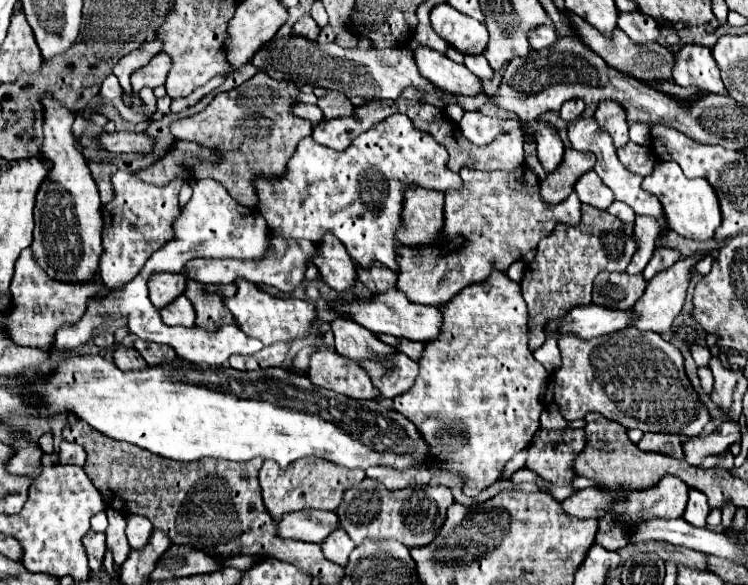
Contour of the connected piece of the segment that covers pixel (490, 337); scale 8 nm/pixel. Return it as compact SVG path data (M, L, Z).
M493 271L485 283L465 287L465 291L441 309L445 311L445 335L427 343L413 387L393 399L393 409L409 415L409 419L417 423L417 429L425 435L431 447L429 461L435 467L463 475L467 479L463 487L465 495L475 497L481 489L501 477L505 465L517 451L531 443L539 429L549 373L529 351L527 305L519 283L511 281L505 273Z

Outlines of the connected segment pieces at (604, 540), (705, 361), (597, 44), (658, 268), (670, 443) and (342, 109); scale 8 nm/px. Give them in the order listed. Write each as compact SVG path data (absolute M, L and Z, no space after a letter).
M665 475L653 487L629 493L625 499L619 499L617 503L613 503L613 507L609 511L605 511L603 517L599 517L599 529L597 529L597 535L595 535L595 543L601 543L603 547L609 547L613 551L621 549L621 547L627 547L631 543L629 541L631 539L629 525L637 525L637 523L649 521L649 519L677 519L677 517L683 517L685 503L687 503L687 485L681 483L681 479L677 479L677 477Z
M694 345L691 348L691 354L698 367L709 367L712 355L708 347Z
M573 15L573 23L577 25L577 33L581 35L581 39L597 53L605 59L605 63L609 67L615 67L617 71L631 75L635 79L647 81L647 83L655 83L655 81L671 81L671 73L673 73L673 65L675 65L675 53L669 47L663 47L659 43L643 43L643 45L635 45L621 29L617 29L613 33L613 39L605 39L595 27L589 27L589 23L585 23L583 19L577 19L577 15Z
M657 247L651 261L647 263L647 267L643 271L643 279L651 281L657 273L673 267L679 259L681 259L681 253L677 249L673 249L673 247Z
M645 433L643 439L637 443L637 447L641 447L643 451L657 451L657 453L663 453L675 459L685 457L679 437L669 435L669 433Z
M329 91L325 97L321 97L317 105L325 111L325 119L351 117L355 113L355 105L345 95L333 93L333 91Z

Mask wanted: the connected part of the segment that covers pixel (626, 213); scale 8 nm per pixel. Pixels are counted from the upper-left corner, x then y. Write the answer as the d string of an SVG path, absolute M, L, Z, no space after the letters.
M613 201L613 203L609 205L607 213L615 215L619 221L623 221L623 223L627 223L627 225L631 225L631 223L635 221L635 213L633 213L633 209L627 207L627 205L621 203L621 201Z

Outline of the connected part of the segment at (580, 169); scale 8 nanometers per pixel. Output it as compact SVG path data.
M567 149L561 167L553 171L553 175L547 175L545 181L541 181L539 185L541 199L547 205L557 205L565 201L571 195L577 179L591 169L593 169L593 155L581 153L575 149Z

